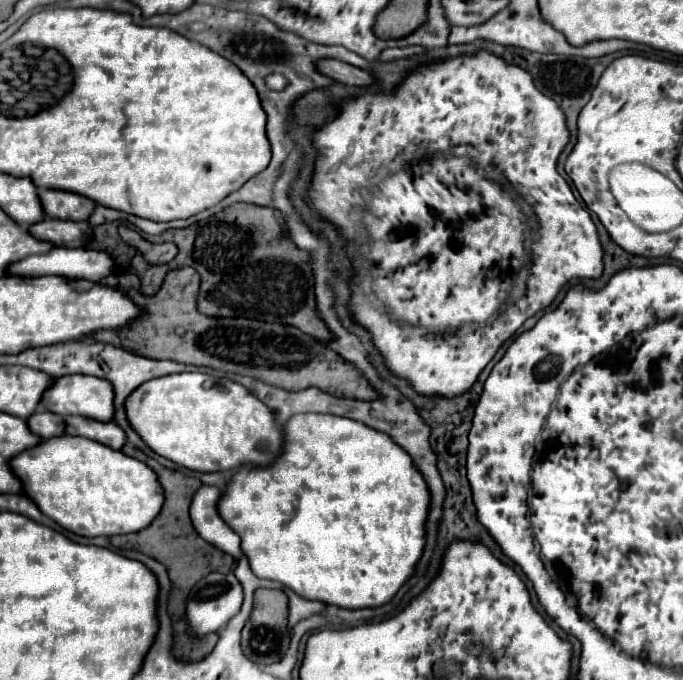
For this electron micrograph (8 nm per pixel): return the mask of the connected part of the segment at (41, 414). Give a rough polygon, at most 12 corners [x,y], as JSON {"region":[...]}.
{"region":[[38,411],[28,427],[42,439],[64,435],[64,417]]}

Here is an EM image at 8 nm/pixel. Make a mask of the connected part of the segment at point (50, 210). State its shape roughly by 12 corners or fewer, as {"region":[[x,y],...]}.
{"region":[[42,189],[44,213],[56,219],[86,221],[92,199],[60,189]]}

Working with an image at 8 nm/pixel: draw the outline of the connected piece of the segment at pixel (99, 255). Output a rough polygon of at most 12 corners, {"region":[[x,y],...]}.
{"region":[[54,247],[8,267],[10,275],[100,281],[112,273],[106,251]]}

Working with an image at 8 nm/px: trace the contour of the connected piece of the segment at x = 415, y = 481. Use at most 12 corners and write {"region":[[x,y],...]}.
{"region":[[296,415],[220,499],[254,575],[386,605],[428,483],[388,435]]}

